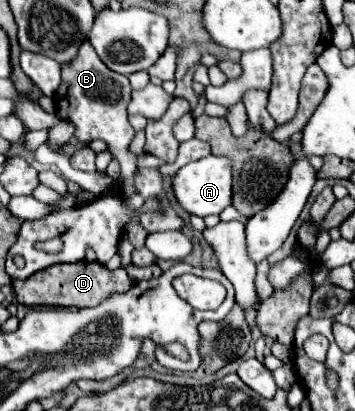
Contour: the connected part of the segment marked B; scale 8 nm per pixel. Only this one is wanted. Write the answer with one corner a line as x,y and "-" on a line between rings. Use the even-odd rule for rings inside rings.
88,41
82,43
78,57
68,67
62,67
62,85
54,95
56,113
62,119
72,121
76,125
76,133
74,133
76,139
86,143
94,139
102,139
108,143
110,153
118,159
122,167
118,183
124,193
132,191
132,175
136,173
136,155
130,151
130,141
136,131
128,123
128,113
126,113
130,95
132,95
132,87
128,77
108,69
100,61
96,51
92,51
92,45

